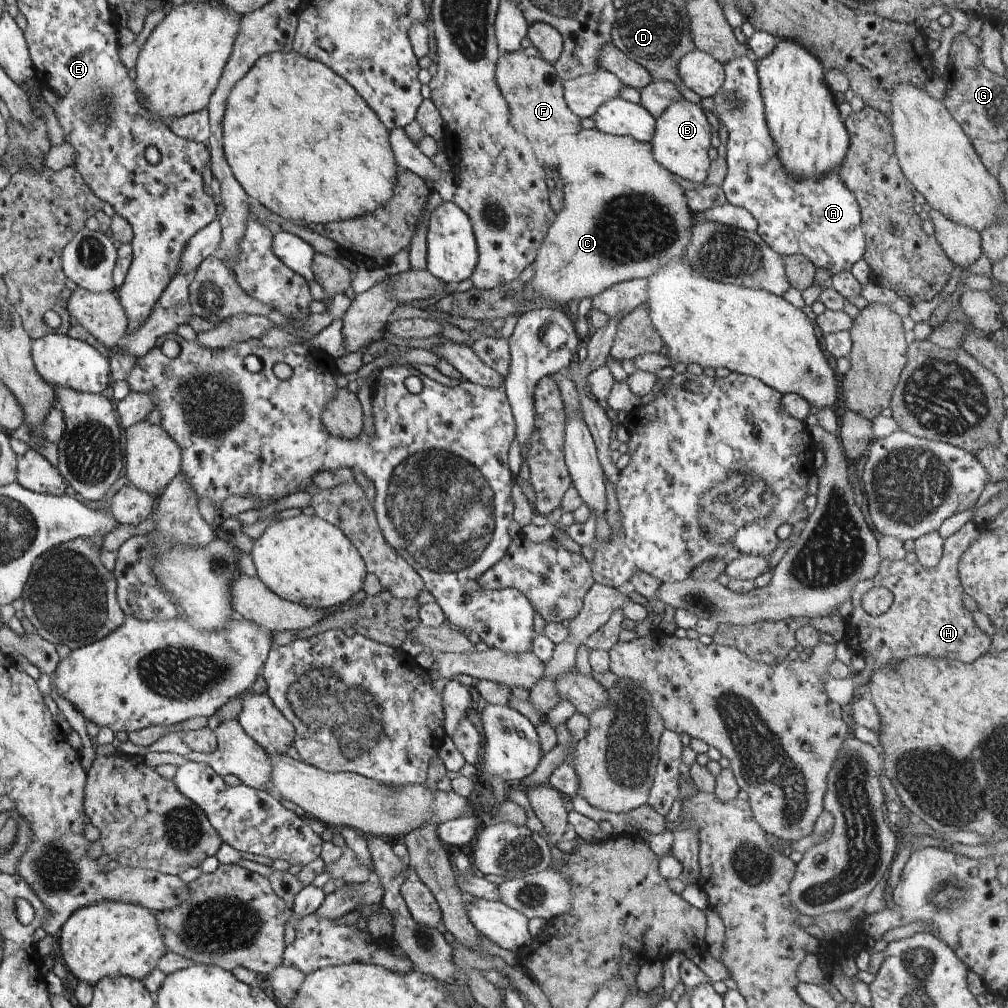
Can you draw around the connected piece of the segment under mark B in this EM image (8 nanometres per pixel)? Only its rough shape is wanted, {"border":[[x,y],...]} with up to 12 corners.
{"border":[[682,98],[655,122],[654,158],[704,182],[711,165],[704,111]]}

